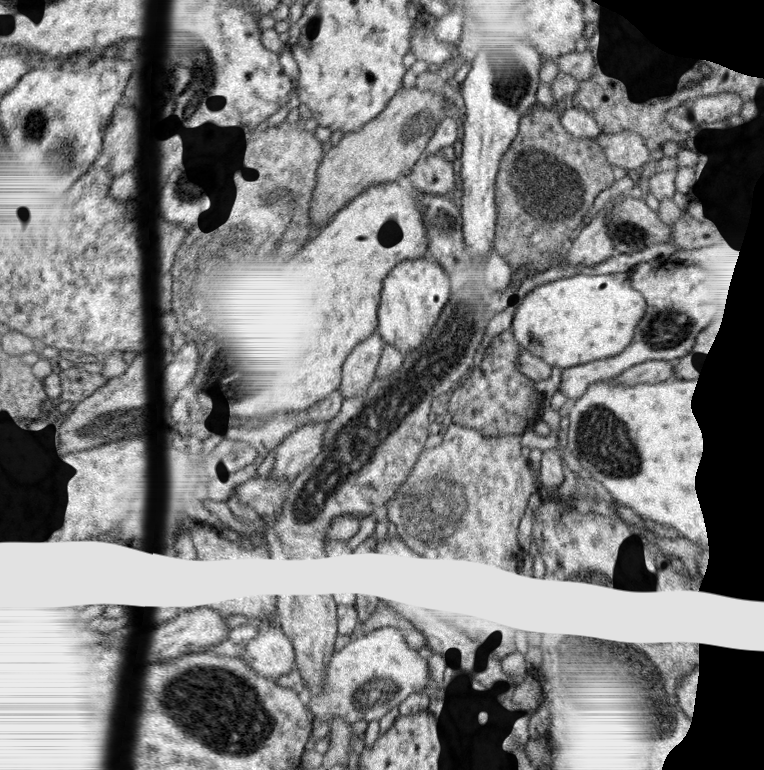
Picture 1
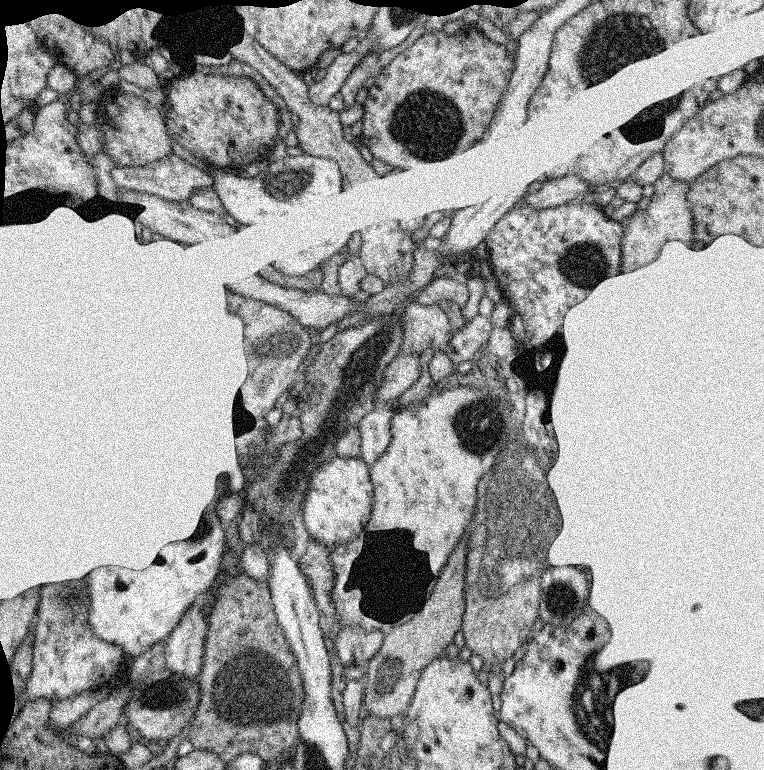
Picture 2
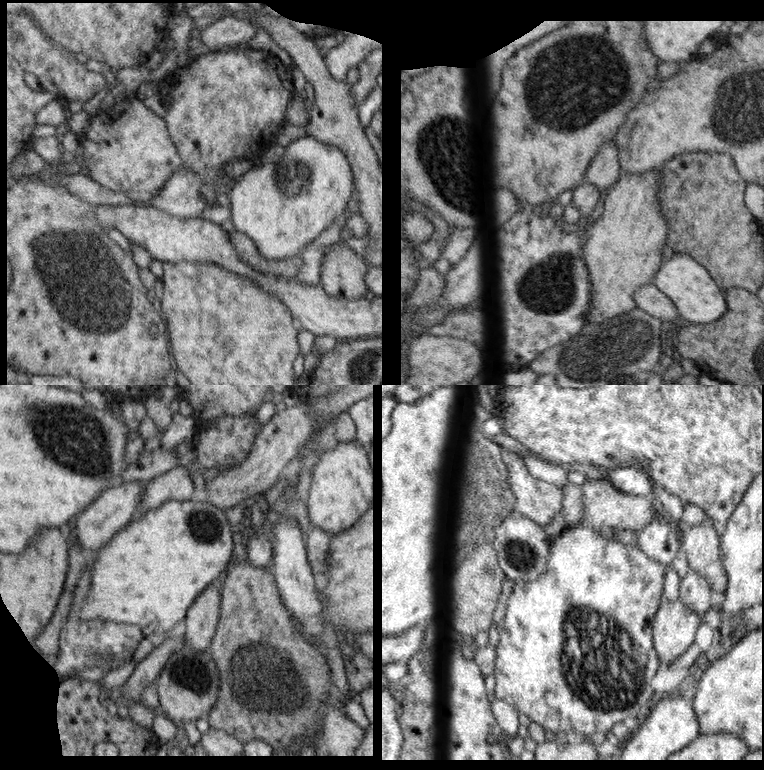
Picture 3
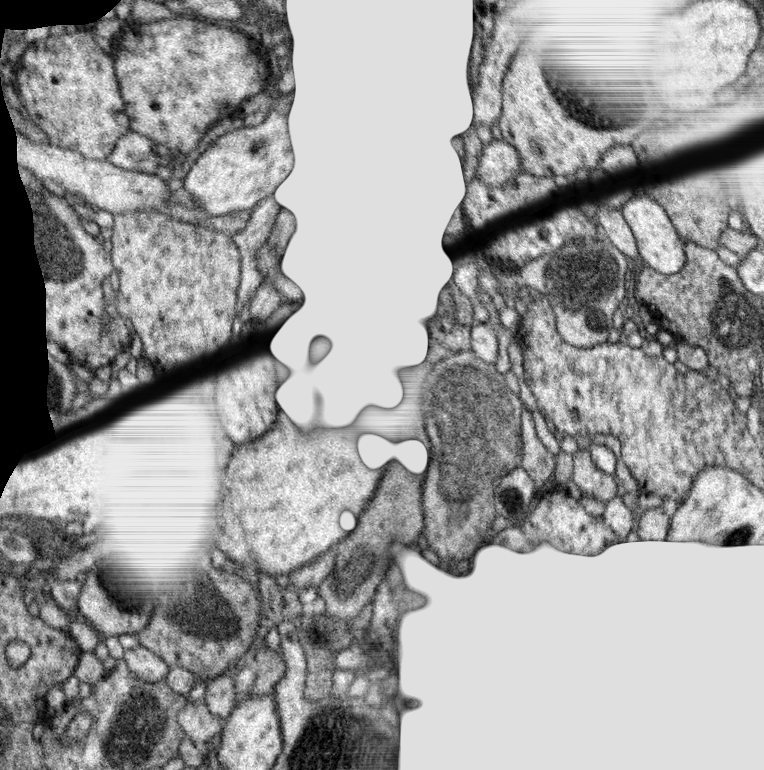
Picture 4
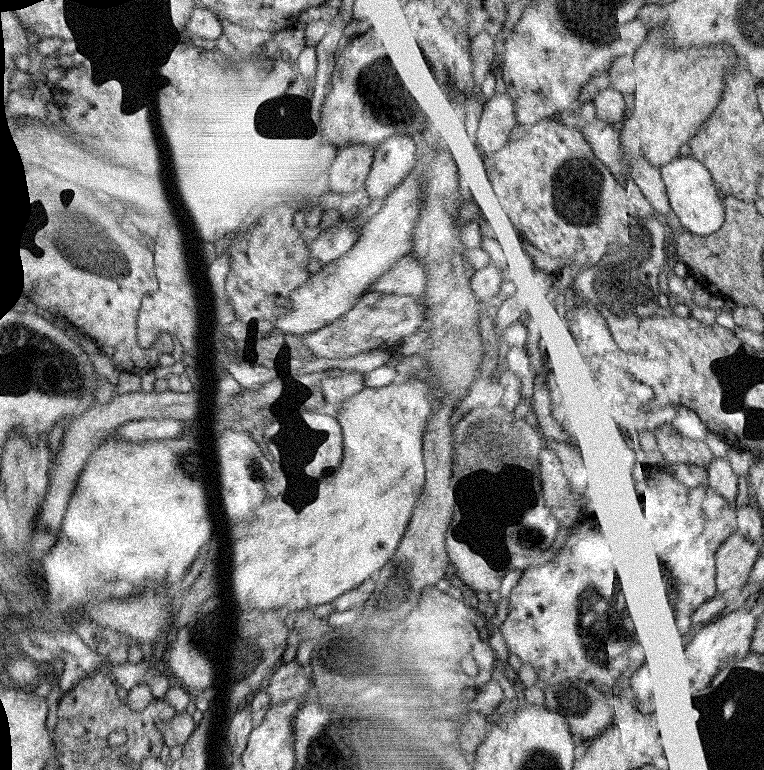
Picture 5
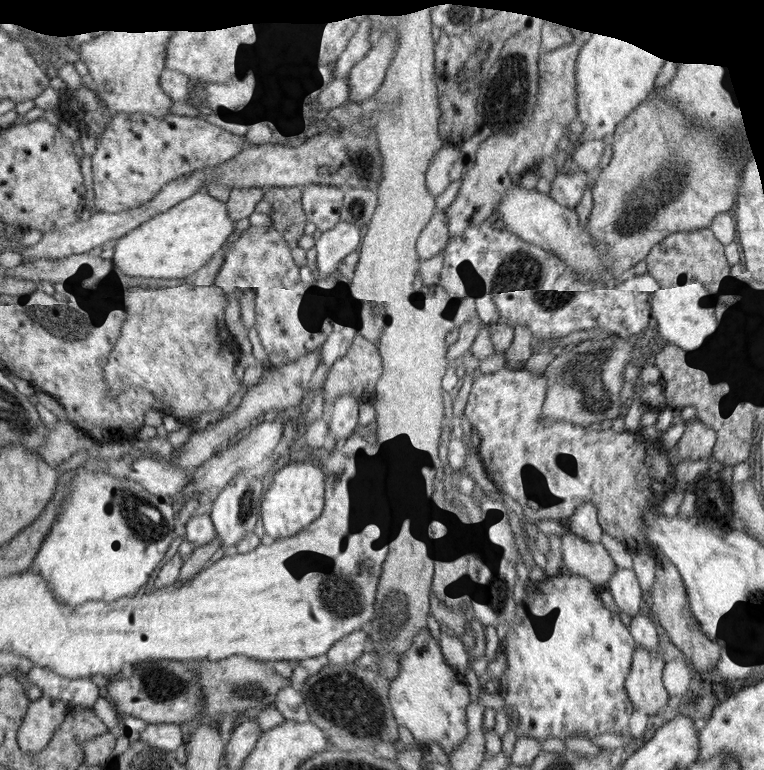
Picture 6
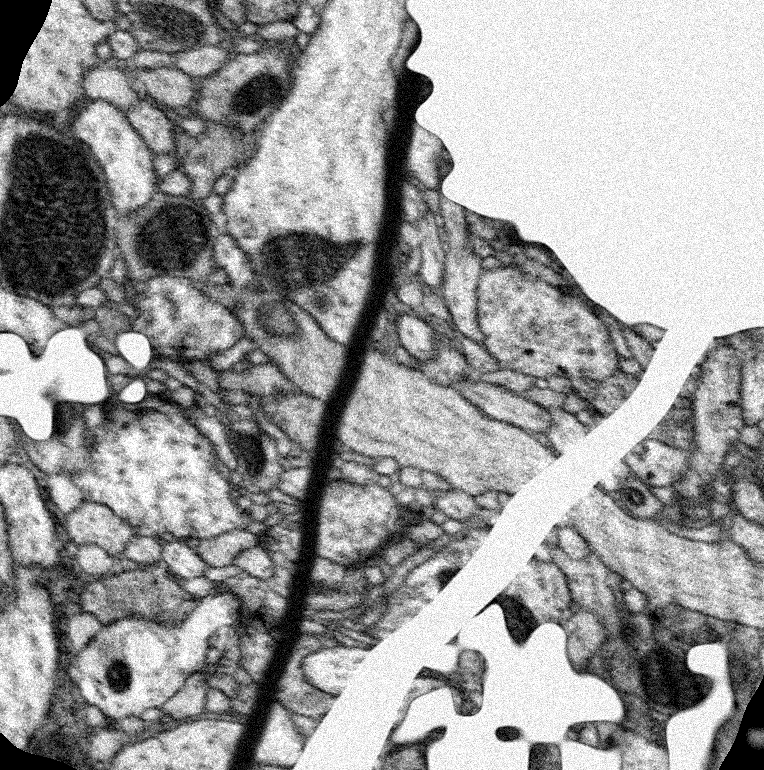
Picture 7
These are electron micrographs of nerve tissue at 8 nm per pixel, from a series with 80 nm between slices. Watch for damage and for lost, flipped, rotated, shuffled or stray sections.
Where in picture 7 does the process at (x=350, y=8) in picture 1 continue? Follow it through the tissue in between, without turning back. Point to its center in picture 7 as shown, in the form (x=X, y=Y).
(x=174, y=321)

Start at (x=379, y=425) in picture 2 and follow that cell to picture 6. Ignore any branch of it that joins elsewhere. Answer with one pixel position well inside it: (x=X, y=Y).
(x=344, y=419)

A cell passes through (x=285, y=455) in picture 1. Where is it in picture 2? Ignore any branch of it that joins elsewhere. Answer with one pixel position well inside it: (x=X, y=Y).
(x=405, y=369)

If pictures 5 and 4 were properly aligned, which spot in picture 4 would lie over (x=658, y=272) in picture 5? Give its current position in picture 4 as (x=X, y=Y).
(x=615, y=302)

